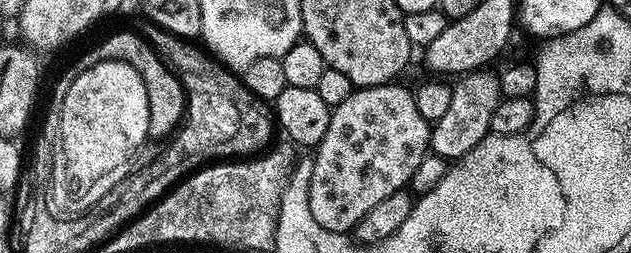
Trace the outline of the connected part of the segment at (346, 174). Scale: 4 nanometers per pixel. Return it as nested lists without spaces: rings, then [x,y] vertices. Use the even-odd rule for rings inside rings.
[[[391,82],[375,88],[354,88],[338,105],[333,105],[328,130],[316,145],[315,152],[318,153],[312,157],[314,169],[309,186],[312,218],[316,218],[324,230],[343,234],[354,230],[374,206],[411,183],[417,168],[431,151],[431,121],[426,120],[420,110],[416,110],[413,91],[400,85]]]

